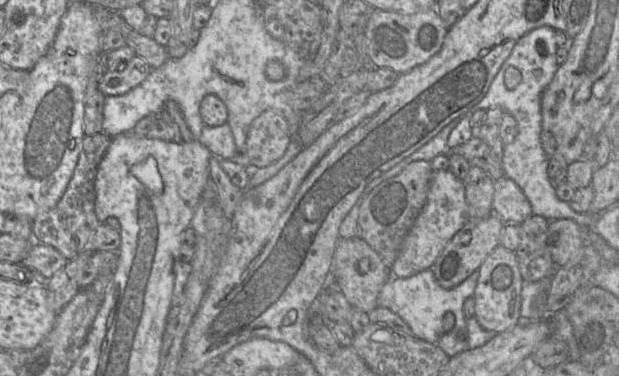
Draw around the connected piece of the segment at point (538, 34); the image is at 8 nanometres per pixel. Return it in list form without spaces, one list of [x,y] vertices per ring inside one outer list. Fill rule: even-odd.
[[[541,26],[522,36],[514,45],[511,54],[504,61],[491,82],[486,95],[480,102],[470,108],[470,117],[478,110],[501,108],[514,117],[518,133],[511,144],[503,147],[501,165],[505,176],[512,179],[523,191],[532,208],[533,215],[540,215],[547,220],[570,219],[585,229],[593,229],[598,215],[575,212],[569,203],[561,201],[555,192],[555,186],[548,177],[550,157],[545,153],[541,143],[541,96],[552,81],[557,69],[555,30],[550,26]],[[508,67],[514,67],[521,73],[520,84],[513,90],[506,88],[504,74]]]

